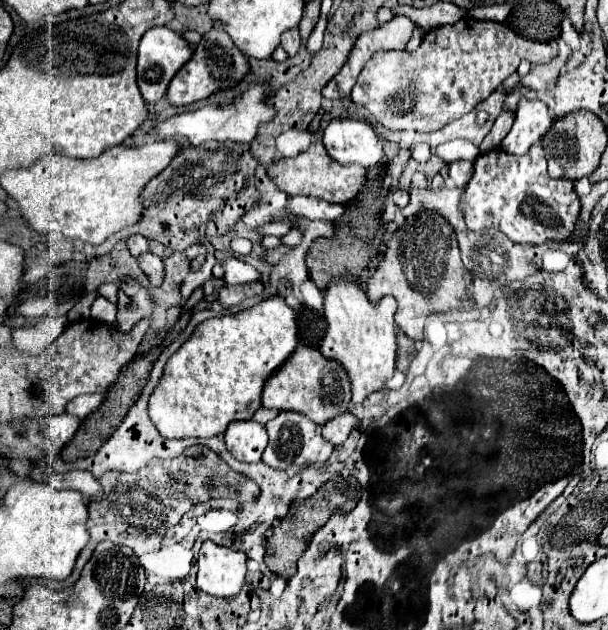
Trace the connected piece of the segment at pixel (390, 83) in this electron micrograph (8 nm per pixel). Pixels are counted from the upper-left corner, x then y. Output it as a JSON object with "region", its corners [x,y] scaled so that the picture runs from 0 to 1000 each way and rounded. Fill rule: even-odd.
{"region":[[[765,27],[748,40],[702,49],[692,71],[676,84],[617,84],[597,106],[577,144],[577,160],[587,170],[600,170],[640,208],[719,208],[798,160],[850,113],[857,94],[867,94],[873,103],[910,97],[919,87],[919,75],[903,56],[903,49],[893,49],[893,62],[867,62],[827,37]]]}

